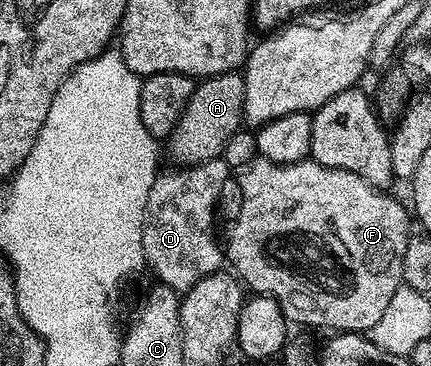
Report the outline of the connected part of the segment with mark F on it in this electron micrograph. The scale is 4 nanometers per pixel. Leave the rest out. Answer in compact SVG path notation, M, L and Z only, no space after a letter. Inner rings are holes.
M255 160L241 171L242 179L238 182L238 190L242 193L242 203L238 206L238 217L230 230L230 243L225 243L224 254L232 267L233 273L247 287L250 286L255 295L267 294L274 298L276 304L284 312L287 323L299 322L302 326L323 326L326 332L365 333L370 331L388 308L392 295L403 285L403 260L407 240L412 233L409 211L385 191L369 185L355 173L342 170L336 166L325 166L313 160L293 162L292 164L275 164L265 160Z

